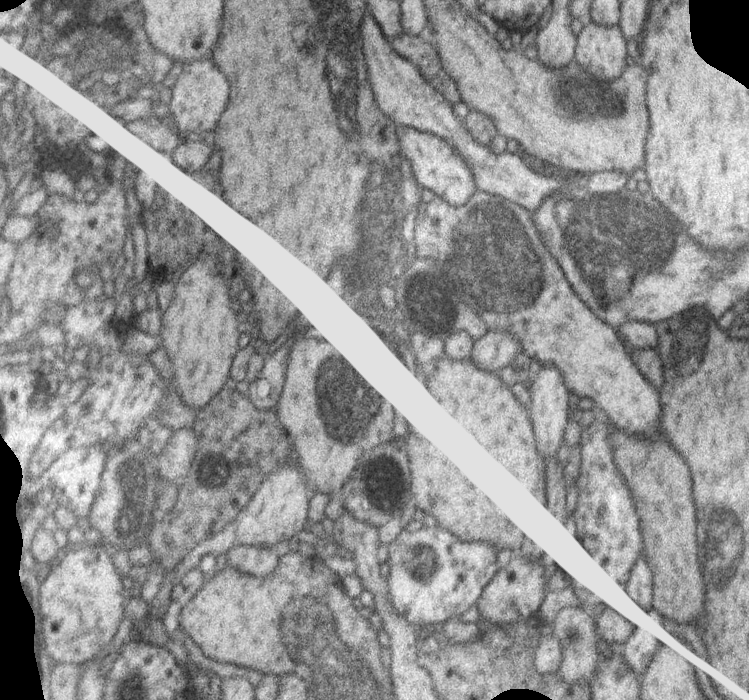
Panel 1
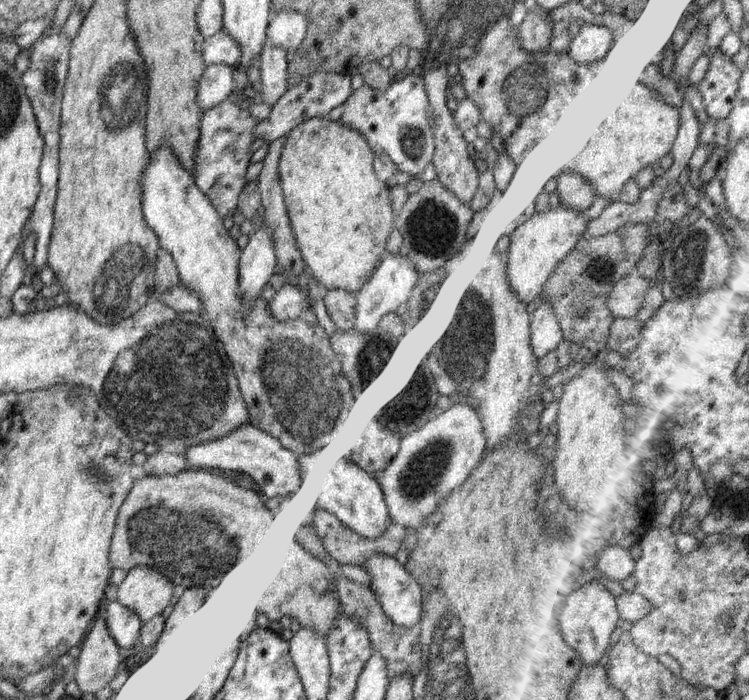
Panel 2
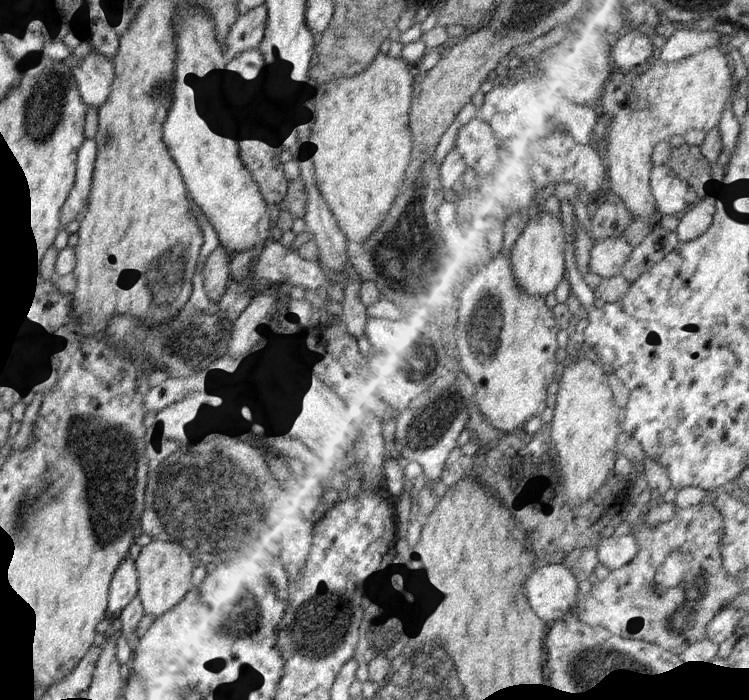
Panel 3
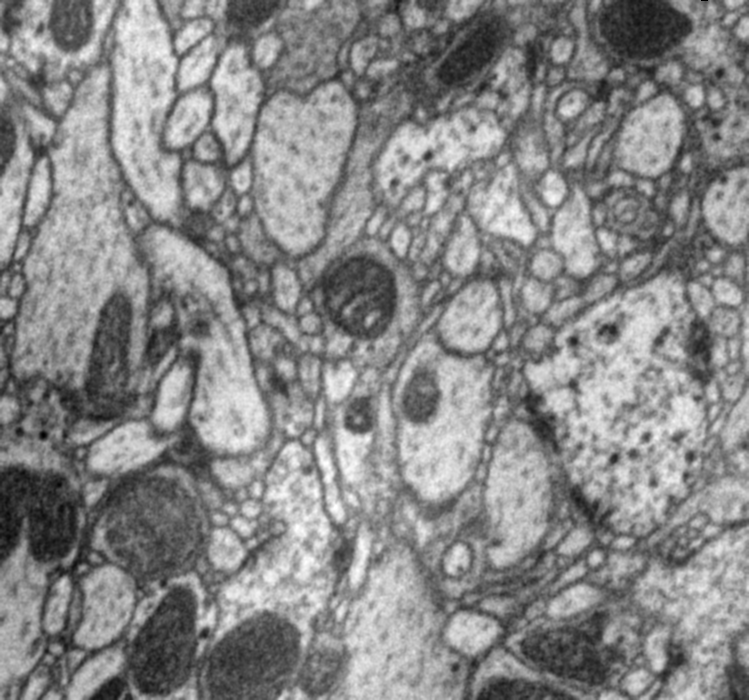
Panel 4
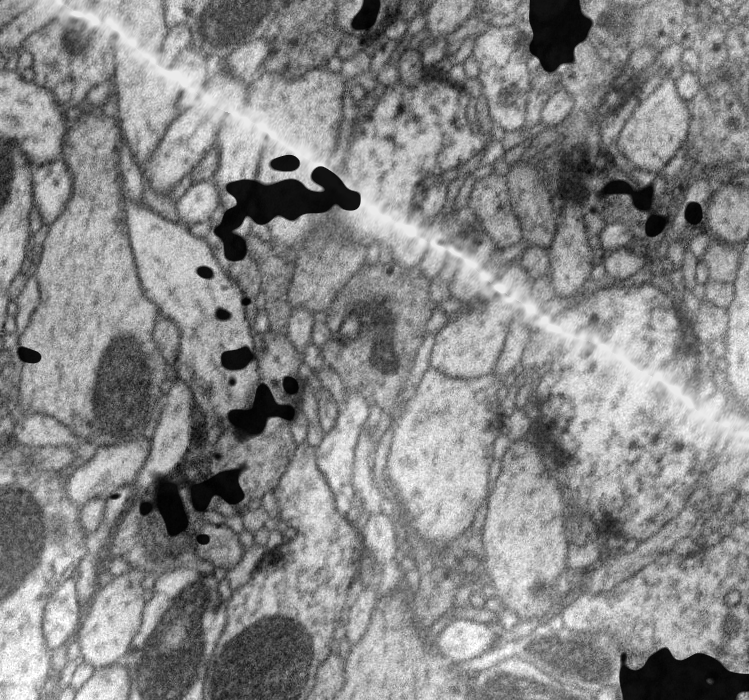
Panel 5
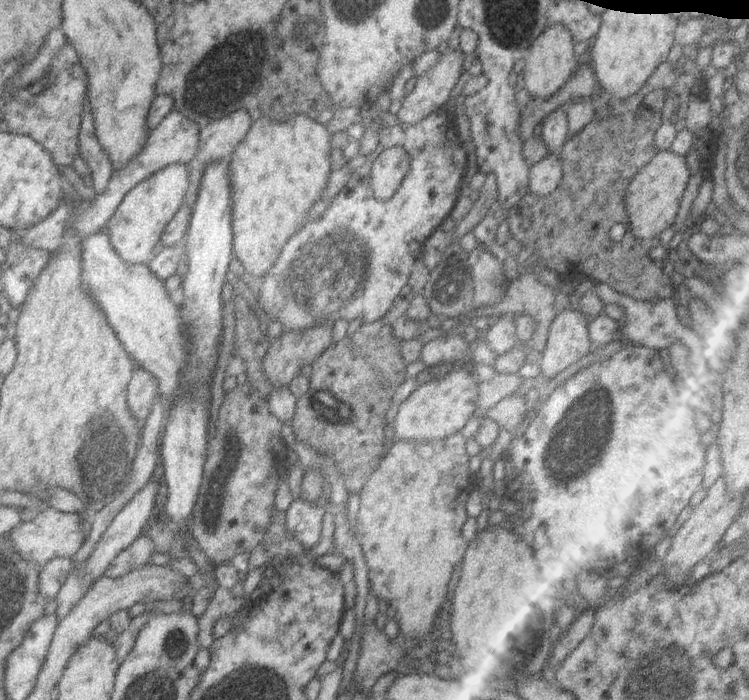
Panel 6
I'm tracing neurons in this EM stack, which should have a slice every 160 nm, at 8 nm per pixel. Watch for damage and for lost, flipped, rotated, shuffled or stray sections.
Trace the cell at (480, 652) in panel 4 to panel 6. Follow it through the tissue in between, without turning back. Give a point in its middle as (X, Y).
(417, 695)

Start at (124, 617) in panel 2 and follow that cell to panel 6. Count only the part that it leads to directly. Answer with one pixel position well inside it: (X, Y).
(23, 666)

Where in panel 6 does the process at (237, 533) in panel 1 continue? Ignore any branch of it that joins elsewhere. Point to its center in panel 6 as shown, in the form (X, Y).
(441, 408)

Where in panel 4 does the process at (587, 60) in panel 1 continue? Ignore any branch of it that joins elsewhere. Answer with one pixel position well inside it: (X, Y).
(109, 593)

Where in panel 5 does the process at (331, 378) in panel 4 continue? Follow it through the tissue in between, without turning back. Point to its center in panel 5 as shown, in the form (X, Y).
(335, 457)

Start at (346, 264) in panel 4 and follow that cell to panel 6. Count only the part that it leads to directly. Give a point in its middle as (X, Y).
(353, 383)

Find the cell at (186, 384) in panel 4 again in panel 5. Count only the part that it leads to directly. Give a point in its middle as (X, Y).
(174, 435)

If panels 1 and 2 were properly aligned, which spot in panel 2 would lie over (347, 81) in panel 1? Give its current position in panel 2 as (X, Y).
(445, 615)

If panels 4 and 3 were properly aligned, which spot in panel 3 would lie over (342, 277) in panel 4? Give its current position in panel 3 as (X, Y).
(394, 251)

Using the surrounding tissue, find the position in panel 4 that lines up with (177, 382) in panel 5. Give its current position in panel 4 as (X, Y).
(169, 377)

